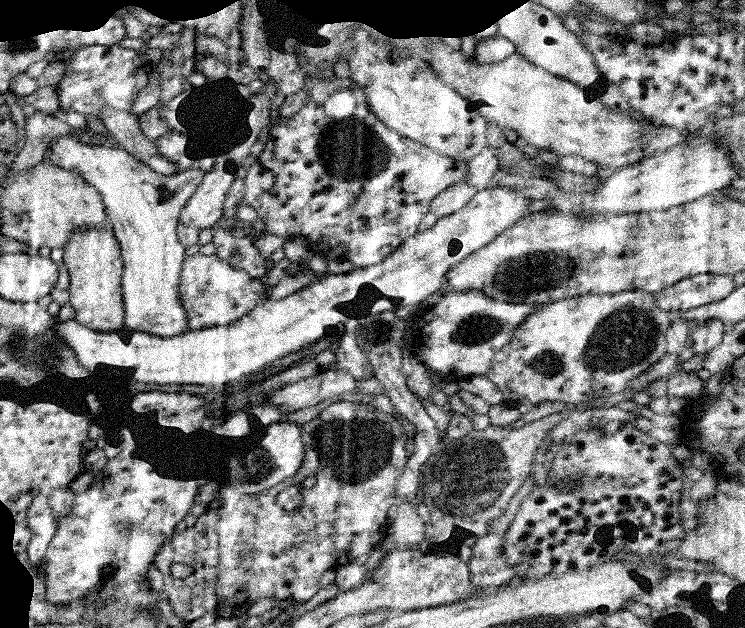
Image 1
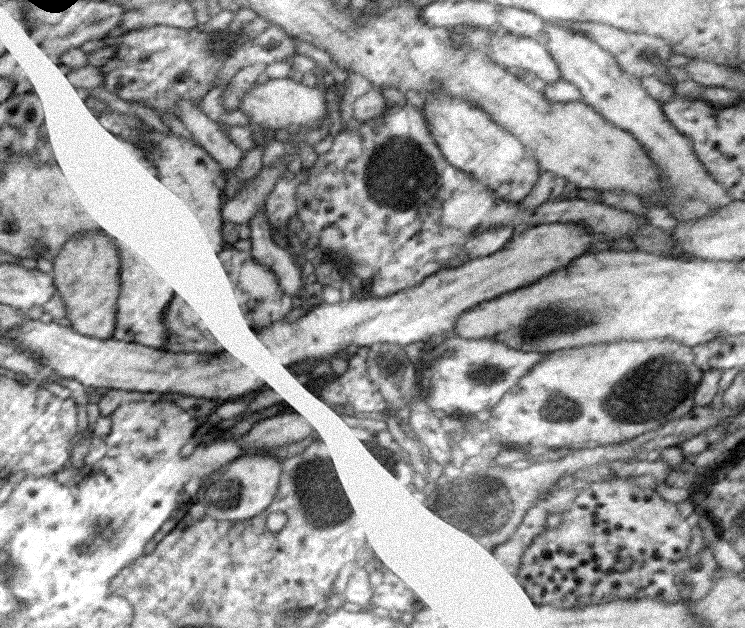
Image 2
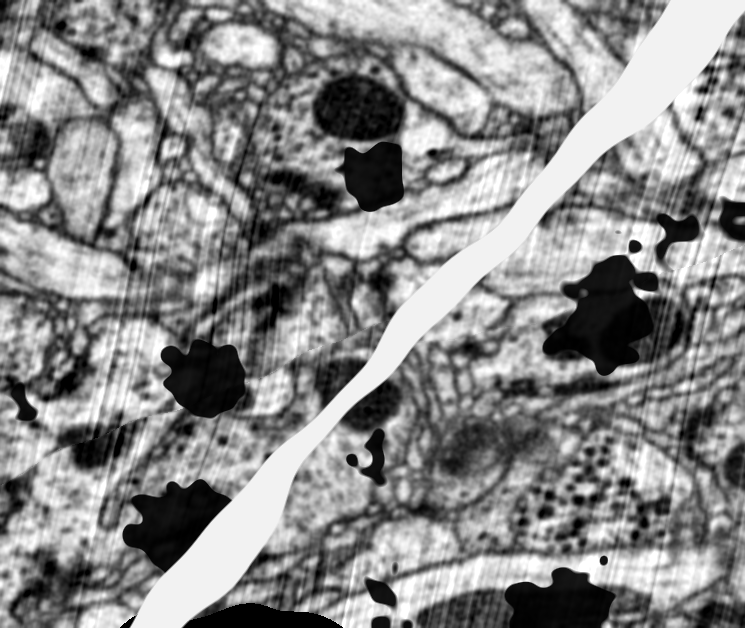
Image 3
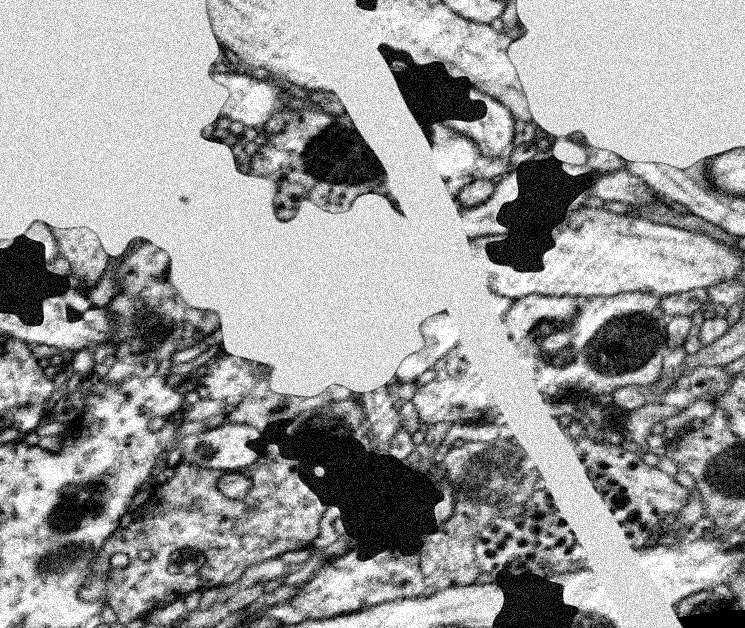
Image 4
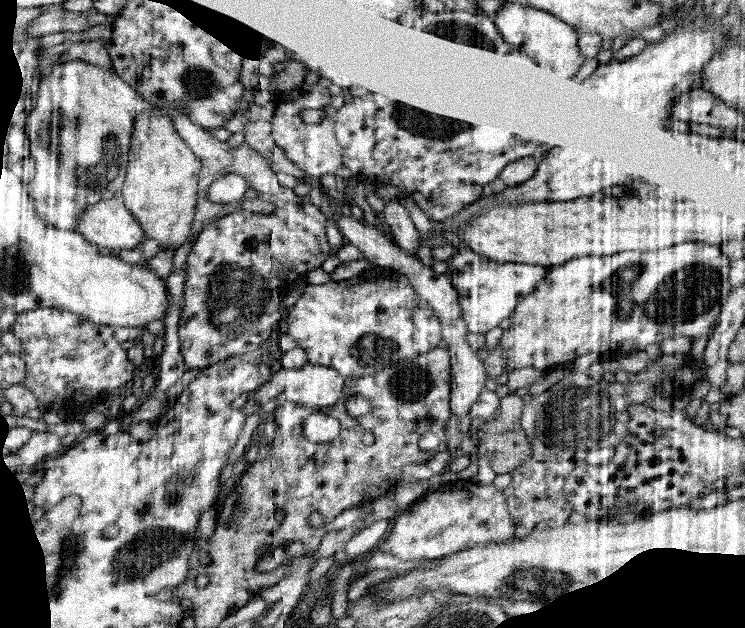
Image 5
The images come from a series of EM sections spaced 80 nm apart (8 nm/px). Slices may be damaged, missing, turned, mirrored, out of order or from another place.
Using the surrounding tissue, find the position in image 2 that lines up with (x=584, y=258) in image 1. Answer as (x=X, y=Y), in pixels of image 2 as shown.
(x=620, y=306)

